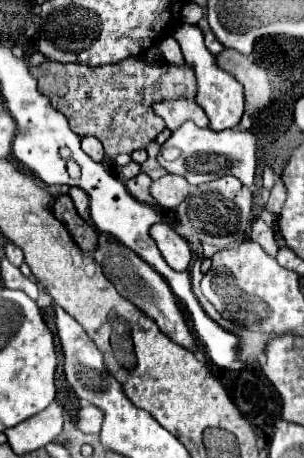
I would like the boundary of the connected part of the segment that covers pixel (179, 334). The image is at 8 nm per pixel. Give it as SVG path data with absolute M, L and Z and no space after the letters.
M99 234L99 246L95 250L95 260L103 266L105 276L113 282L113 286L117 288L117 292L127 298L131 304L135 304L145 316L149 316L151 320L155 320L155 324L179 346L189 348L191 352L197 352L197 338L191 332L183 310L179 308L179 302L175 300L169 284L163 280L163 276L159 276L145 260L141 260L133 250L123 248L123 244L119 244L113 236L107 234Z

